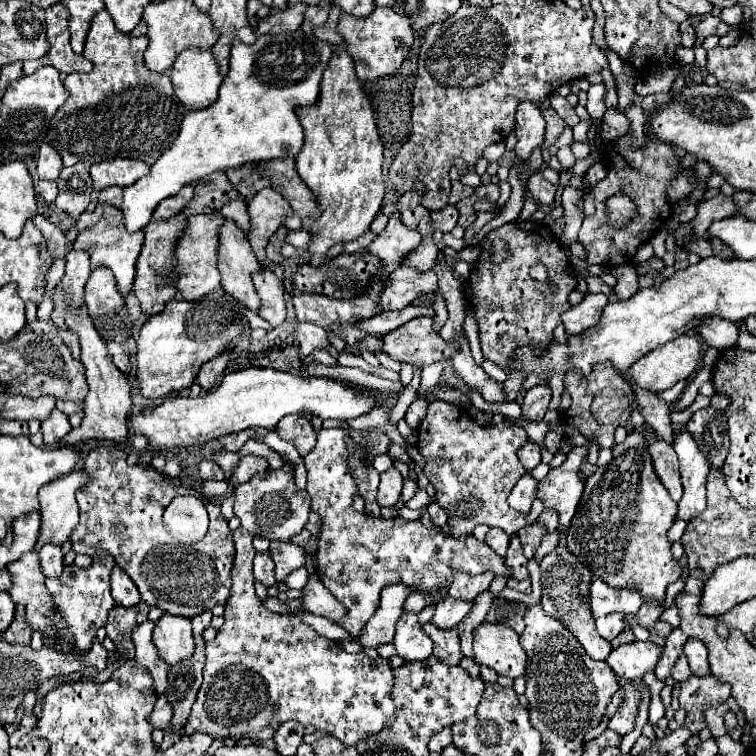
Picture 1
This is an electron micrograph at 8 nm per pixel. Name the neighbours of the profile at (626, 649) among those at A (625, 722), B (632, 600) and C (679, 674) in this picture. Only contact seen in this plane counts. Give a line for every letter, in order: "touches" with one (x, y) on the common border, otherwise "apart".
A: touches (625, 678)
B: apart
C: apart

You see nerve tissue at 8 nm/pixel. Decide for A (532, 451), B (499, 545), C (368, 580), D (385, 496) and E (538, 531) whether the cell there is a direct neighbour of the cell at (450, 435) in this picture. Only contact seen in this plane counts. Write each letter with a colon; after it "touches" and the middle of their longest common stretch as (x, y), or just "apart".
A: touches (518, 457)
B: touches (502, 530)
C: touches (461, 536)
D: apart
E: touches (519, 528)

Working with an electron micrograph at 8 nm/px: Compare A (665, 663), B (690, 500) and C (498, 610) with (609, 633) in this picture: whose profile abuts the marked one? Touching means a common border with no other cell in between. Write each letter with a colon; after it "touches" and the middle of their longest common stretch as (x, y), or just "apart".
A: apart
B: apart
C: apart

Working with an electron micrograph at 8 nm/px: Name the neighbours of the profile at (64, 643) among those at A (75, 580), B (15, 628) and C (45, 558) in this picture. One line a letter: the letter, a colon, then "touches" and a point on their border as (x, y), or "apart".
A: touches (60, 612)
B: touches (25, 615)
C: touches (39, 566)

